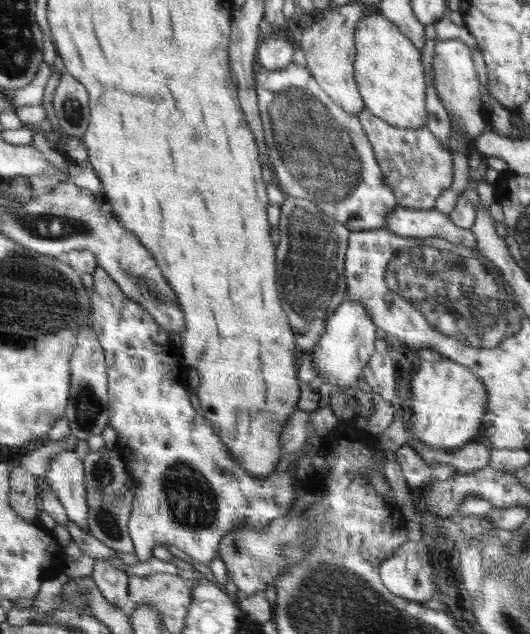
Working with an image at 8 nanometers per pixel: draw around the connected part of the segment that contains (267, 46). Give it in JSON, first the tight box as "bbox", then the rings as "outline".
{"bbox":[256,28,293,69],"outline":[[[264,28],[257,48],[256,65],[264,69],[284,69],[292,62],[293,47],[285,30]]]}

